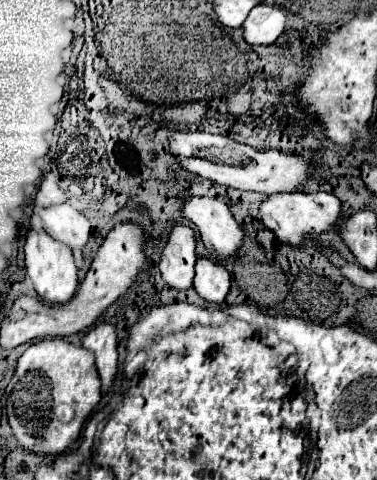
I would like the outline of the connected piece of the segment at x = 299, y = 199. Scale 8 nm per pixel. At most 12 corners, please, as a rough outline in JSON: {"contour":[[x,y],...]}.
{"contour":[[328,192],[270,194],[258,220],[298,246],[334,228],[340,200]]}

